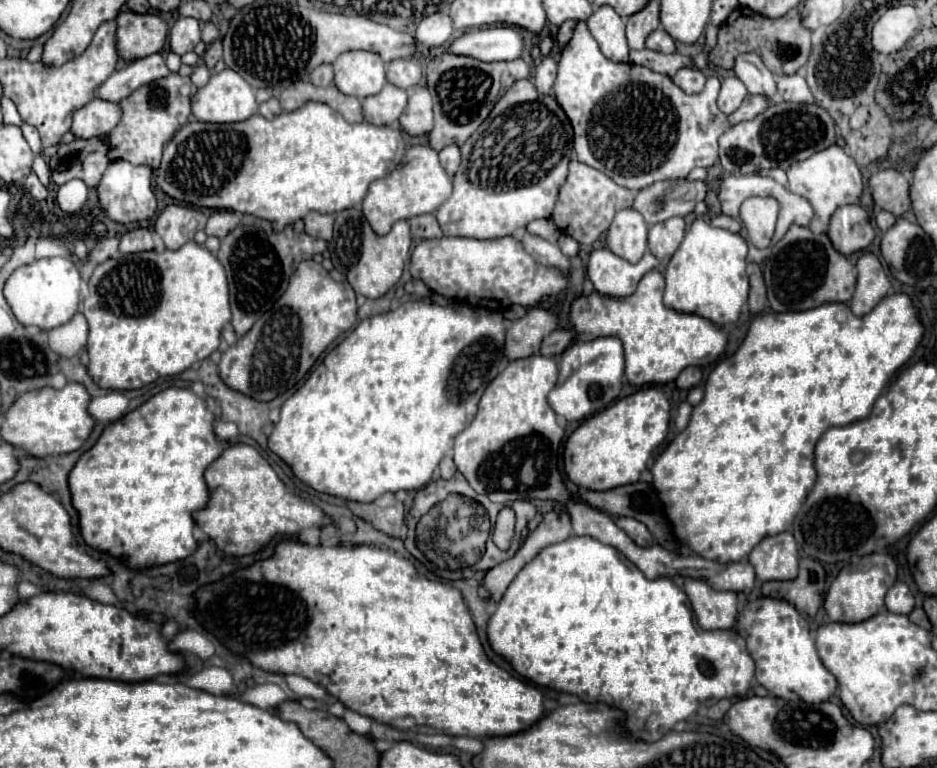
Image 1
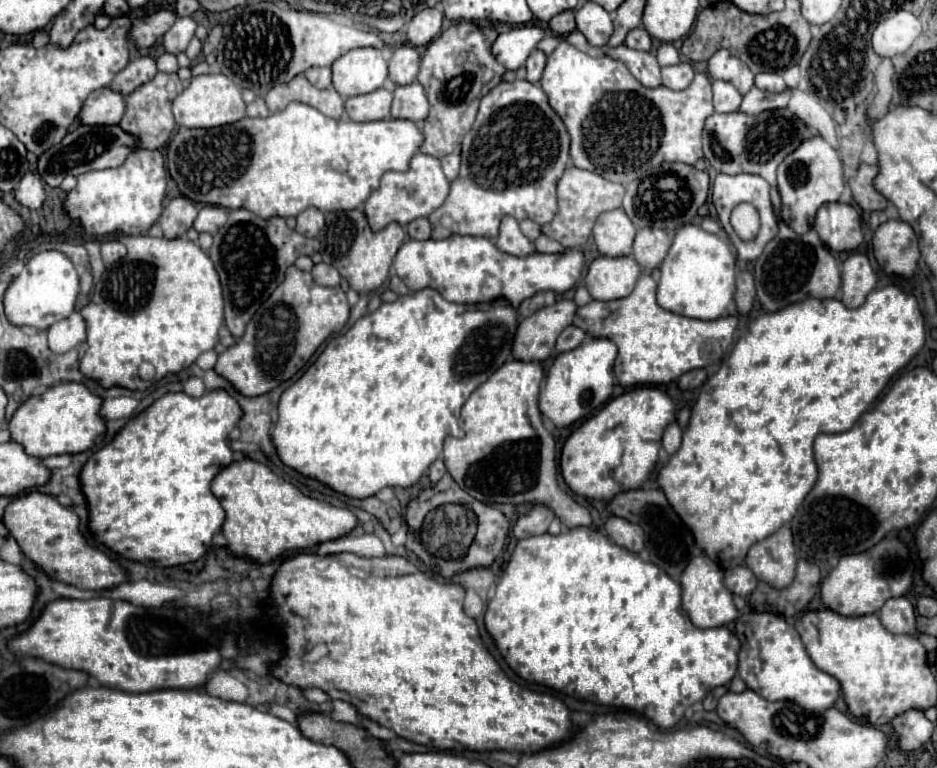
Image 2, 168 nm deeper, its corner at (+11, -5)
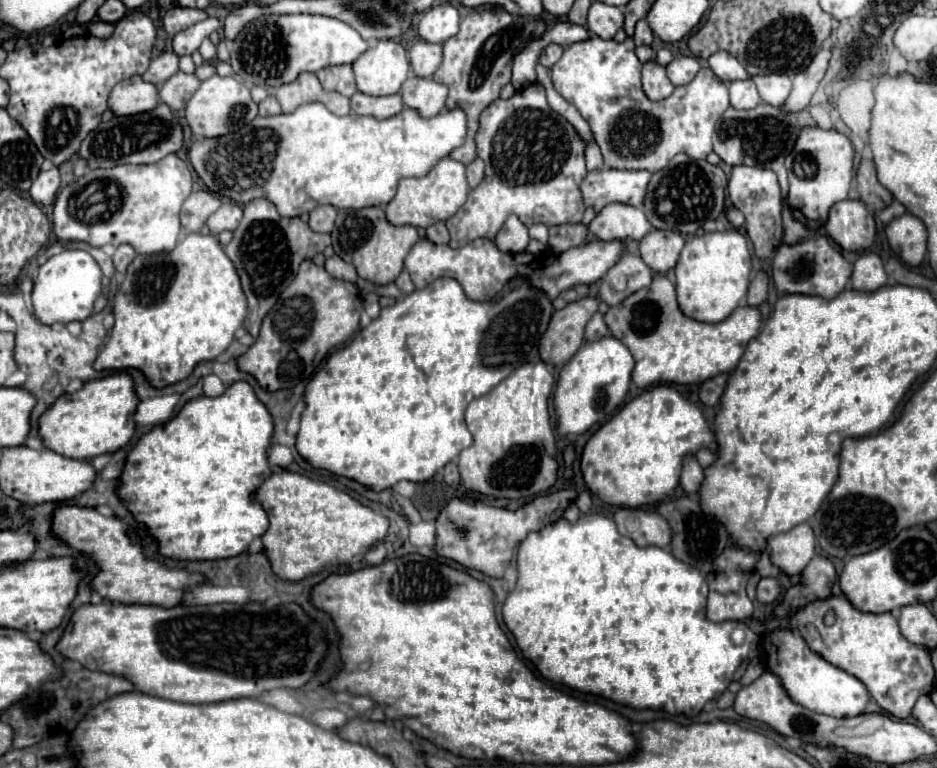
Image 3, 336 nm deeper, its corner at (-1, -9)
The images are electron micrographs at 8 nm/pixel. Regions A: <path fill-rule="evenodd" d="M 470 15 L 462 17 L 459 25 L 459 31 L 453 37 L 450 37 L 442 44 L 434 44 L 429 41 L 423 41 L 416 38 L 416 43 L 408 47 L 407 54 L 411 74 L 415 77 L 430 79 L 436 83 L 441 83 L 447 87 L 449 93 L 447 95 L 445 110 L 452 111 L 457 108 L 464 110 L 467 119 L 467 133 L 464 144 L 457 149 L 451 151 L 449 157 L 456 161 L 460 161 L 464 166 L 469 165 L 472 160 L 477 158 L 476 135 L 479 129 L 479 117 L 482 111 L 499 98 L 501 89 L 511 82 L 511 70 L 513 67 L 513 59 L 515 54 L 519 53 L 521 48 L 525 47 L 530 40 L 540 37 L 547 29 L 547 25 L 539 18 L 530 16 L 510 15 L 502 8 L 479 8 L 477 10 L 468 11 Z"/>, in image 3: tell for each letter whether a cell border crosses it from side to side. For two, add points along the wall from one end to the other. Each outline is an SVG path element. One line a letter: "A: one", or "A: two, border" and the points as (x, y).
A: two, border (442, 44), (442, 58), (434, 71), (433, 77)

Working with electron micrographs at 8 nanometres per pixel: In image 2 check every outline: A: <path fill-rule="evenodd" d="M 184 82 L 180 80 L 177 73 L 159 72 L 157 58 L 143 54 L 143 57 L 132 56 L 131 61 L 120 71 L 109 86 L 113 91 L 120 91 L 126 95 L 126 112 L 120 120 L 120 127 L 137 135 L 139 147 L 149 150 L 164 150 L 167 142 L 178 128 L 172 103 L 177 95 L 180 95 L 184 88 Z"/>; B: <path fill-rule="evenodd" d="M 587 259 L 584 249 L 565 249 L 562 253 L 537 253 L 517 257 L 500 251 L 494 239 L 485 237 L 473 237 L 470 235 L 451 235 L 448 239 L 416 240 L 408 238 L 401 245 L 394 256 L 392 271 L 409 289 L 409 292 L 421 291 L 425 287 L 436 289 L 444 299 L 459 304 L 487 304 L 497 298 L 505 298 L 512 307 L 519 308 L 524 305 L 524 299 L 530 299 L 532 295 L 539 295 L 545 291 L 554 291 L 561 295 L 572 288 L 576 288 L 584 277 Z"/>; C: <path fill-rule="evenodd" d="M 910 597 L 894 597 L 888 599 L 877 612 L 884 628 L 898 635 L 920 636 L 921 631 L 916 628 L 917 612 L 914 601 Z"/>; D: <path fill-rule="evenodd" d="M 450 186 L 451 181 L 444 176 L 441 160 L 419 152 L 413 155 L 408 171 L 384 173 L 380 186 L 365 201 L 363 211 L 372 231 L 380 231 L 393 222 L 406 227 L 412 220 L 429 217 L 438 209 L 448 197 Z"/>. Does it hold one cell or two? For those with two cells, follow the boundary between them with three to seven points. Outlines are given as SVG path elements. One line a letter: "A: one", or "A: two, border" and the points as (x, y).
A: two, border (158, 71), (150, 80), (140, 84), (127, 96)
B: one
C: one
D: one

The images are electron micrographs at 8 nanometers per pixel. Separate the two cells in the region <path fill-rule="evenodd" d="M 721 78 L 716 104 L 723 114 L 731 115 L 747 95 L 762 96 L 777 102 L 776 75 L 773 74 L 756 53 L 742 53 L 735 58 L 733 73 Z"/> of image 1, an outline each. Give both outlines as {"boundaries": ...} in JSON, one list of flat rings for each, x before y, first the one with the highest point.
{"boundaries":[[[742,53,735,58,733,75,747,87,748,95,762,96,777,102,776,75,773,74,756,53]],[[733,73,725,76,729,76,729,78,725,78,725,80,724,77,721,78,721,87,716,104,723,114,731,115,743,104,748,93,747,87]]]}

